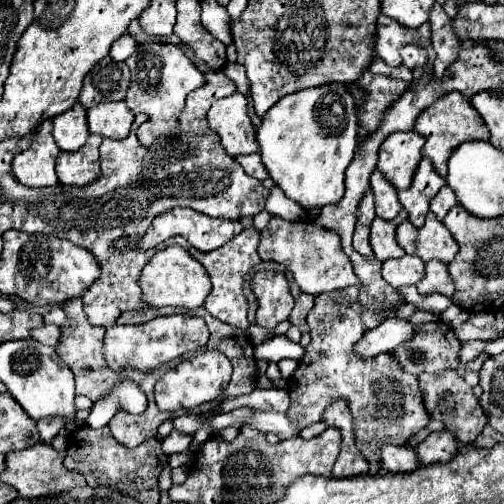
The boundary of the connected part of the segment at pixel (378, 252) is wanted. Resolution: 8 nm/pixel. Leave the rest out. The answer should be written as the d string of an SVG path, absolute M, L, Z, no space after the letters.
M402 209L398 213L398 217L394 217L392 221L384 221L380 217L376 217L372 221L372 233L370 233L370 245L374 255L380 261L392 259L392 257L404 257L404 249L396 243L396 225L402 223L408 217L408 213Z

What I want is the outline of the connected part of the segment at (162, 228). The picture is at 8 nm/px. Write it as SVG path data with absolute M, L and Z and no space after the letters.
M176 207L172 211L166 211L164 215L158 215L152 225L148 227L146 235L138 241L138 249L146 251L146 249L154 249L158 247L162 241L174 237L174 235L182 235L184 239L188 239L188 243L200 251L214 251L218 247L222 247L224 243L228 243L234 235L238 235L242 231L242 223L240 221L228 221L228 219L212 219L204 213L192 211L188 207Z

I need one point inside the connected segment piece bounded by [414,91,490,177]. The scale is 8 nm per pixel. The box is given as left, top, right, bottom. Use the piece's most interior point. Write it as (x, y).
(451, 120)

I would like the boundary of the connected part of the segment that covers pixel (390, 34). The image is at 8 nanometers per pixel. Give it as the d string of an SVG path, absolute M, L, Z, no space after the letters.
M380 15L378 17L378 33L376 33L376 53L378 57L390 65L390 67L400 67L400 47L414 43L422 45L428 51L428 63L420 69L420 75L432 73L432 65L436 59L436 53L432 49L430 41L430 23L420 25L418 29L406 29L404 25L398 25L398 21Z

